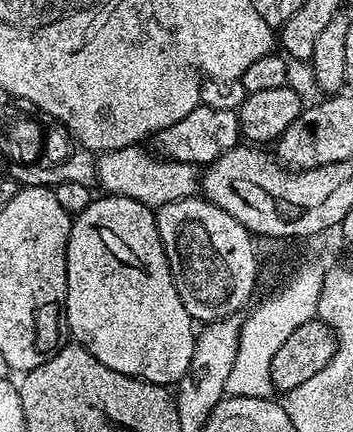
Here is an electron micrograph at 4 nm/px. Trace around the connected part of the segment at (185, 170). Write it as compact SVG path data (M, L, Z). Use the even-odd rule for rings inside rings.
M138 145L117 148L116 150L105 150L97 158L97 176L99 177L98 185L104 186L107 194L120 194L126 198L137 200L141 204L158 208L169 204L173 200L190 198L197 190L197 170L189 162L172 162L156 156L154 153L139 150Z

